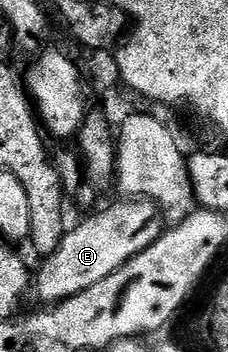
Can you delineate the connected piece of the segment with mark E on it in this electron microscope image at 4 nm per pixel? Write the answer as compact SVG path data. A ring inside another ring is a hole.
M125 198L124 203L116 203L105 211L89 217L85 223L65 234L63 241L52 255L43 260L40 272L34 275L34 291L41 304L55 305L61 299L69 299L98 281L106 281L126 261L142 253L162 234L162 212L150 199Z

